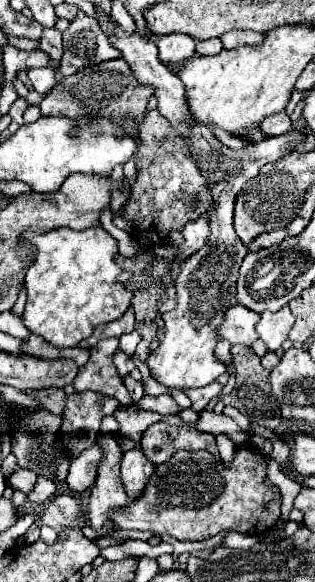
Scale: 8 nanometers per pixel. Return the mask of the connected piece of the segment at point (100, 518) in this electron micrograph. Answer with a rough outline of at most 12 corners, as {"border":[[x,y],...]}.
{"border":[[101,437],[105,457],[91,487],[87,523],[101,531],[109,513],[129,505],[119,479],[115,437]]}

